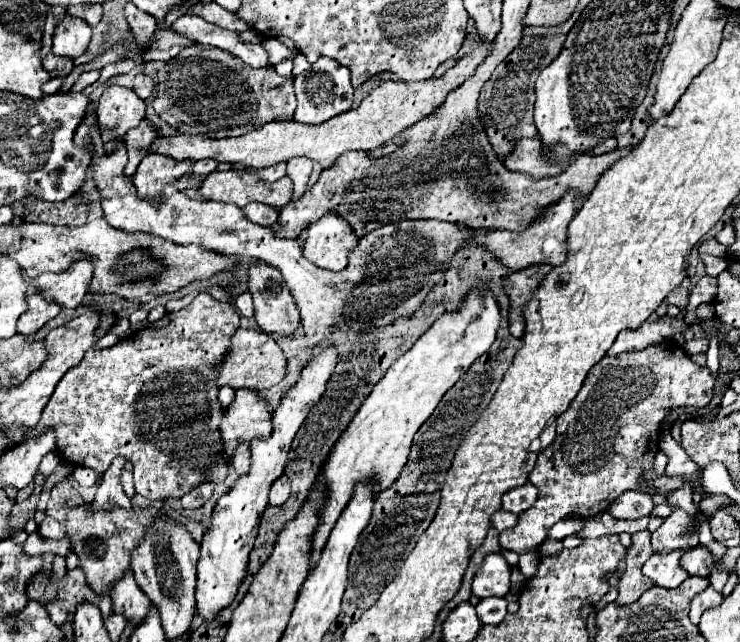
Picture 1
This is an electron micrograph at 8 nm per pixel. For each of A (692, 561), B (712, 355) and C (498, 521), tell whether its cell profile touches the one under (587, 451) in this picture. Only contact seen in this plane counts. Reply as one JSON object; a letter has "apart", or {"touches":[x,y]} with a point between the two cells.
{"A":"apart","B":{"touches":[711,373]},"C":{"touches":[510,527]}}

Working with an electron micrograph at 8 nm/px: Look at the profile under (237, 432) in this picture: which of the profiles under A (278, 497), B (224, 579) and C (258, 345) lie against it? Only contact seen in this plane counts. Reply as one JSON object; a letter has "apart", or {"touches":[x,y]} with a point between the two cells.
{"A":"apart","B":{"touches":[270,432]},"C":{"touches":[247,388]}}

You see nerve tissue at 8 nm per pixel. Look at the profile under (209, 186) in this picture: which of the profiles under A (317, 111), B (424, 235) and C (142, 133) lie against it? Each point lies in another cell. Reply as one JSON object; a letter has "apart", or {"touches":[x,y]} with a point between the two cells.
{"A":"apart","B":{"touches":[224,202]},"C":"apart"}

